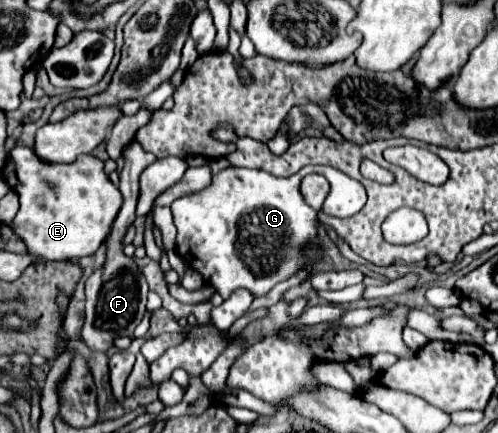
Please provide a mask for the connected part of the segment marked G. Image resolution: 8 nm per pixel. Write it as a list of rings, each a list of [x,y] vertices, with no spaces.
[[[308,165],[292,177],[274,177],[266,171],[230,167],[212,175],[212,183],[202,191],[184,195],[172,203],[174,225],[178,229],[178,255],[186,265],[196,269],[206,283],[216,287],[222,299],[228,299],[234,289],[246,289],[252,297],[262,297],[300,267],[312,269],[312,263],[300,259],[302,247],[316,239],[318,213],[304,201],[300,183],[314,172],[324,175],[330,183],[322,213],[352,217],[364,207],[366,191],[362,183],[334,167]]]

